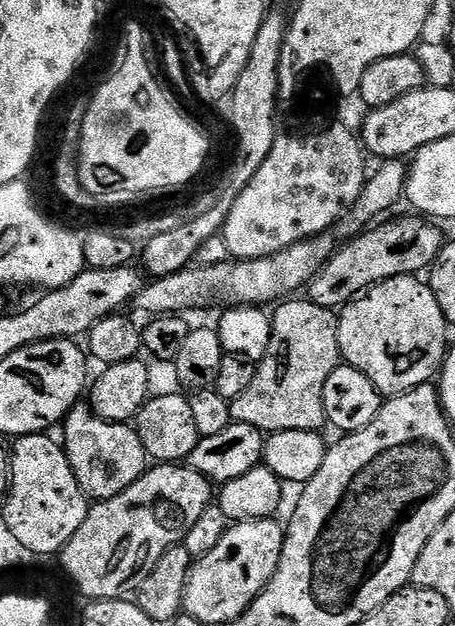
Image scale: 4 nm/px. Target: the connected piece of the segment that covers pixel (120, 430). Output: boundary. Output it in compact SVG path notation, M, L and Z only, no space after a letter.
M80 404L68 412L61 423L61 445L77 476L77 484L91 500L112 498L143 475L149 468L149 459L134 425L107 422L97 417L95 411Z

